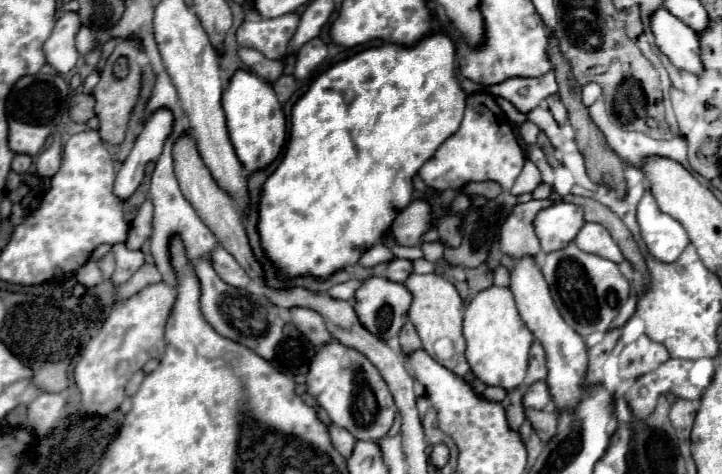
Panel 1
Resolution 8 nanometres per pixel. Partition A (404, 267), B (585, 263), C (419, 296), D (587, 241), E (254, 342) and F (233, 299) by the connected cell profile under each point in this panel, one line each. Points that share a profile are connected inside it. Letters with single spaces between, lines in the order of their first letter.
A
B
C
D
E F

